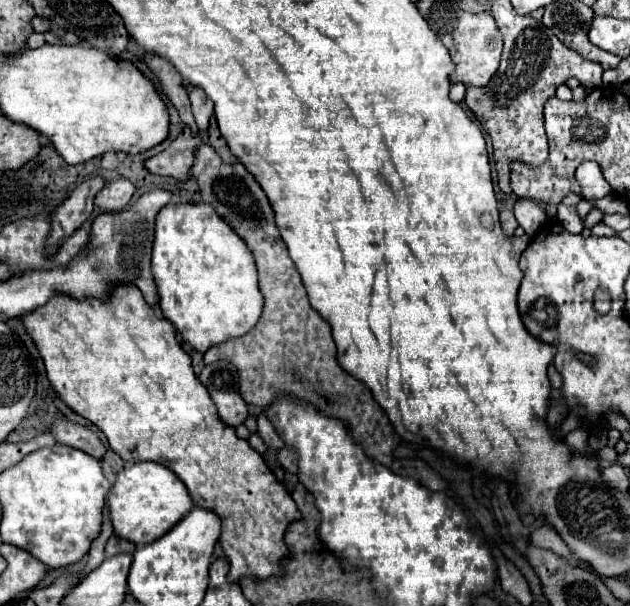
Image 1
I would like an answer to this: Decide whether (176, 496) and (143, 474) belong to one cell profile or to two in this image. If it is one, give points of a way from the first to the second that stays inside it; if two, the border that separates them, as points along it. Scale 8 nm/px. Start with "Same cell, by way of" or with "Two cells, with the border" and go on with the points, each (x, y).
Same cell, by way of (162, 489), (149, 480)

